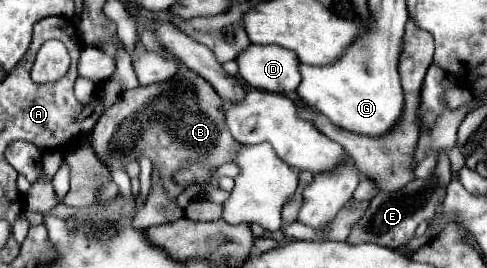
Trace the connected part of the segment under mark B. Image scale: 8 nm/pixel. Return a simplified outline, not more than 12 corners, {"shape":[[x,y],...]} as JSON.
{"shape":[[181,66],[127,90],[93,128],[103,164],[137,152],[171,176],[231,162],[221,98]]}

